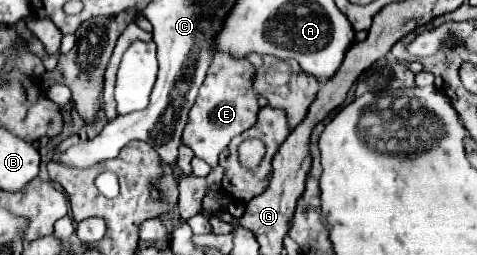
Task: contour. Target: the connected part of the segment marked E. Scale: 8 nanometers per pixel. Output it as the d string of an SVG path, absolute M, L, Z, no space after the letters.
M217 52L205 84L199 88L199 96L189 112L183 140L191 146L197 158L205 160L209 166L217 166L221 152L229 146L229 142L249 130L257 122L259 104L255 98L255 92L251 90L255 68L247 60L237 60L235 56L229 56L225 52Z

